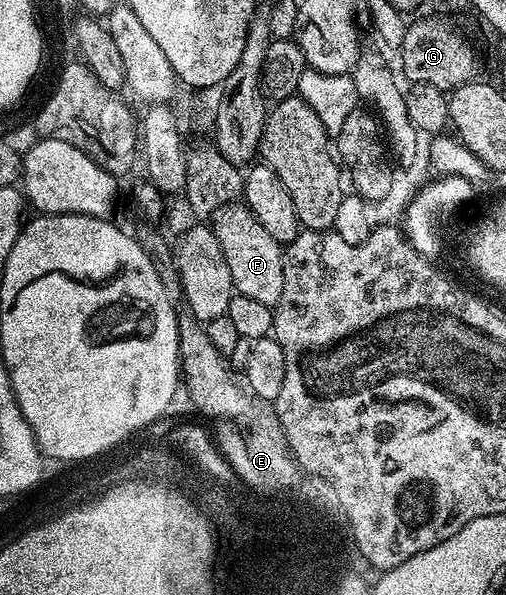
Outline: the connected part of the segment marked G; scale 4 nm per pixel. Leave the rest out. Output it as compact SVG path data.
M419 19L416 23L412 22L403 38L401 54L403 54L402 74L407 74L412 84L424 83L435 86L441 92L450 93L456 87L470 83L478 76L475 74L479 71L479 55L471 48L470 41L461 32L454 31L449 24L442 23L439 19Z

